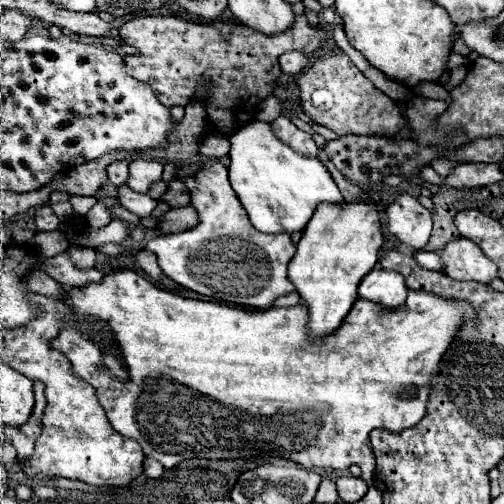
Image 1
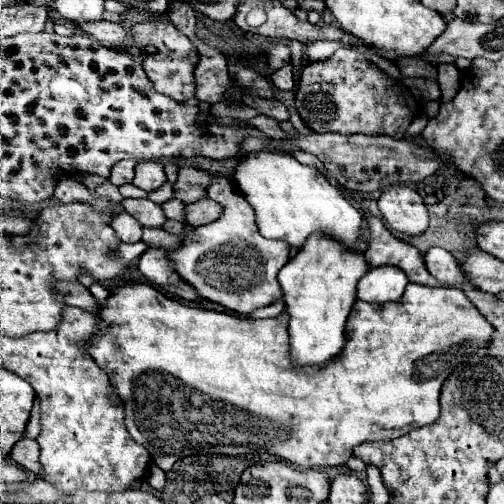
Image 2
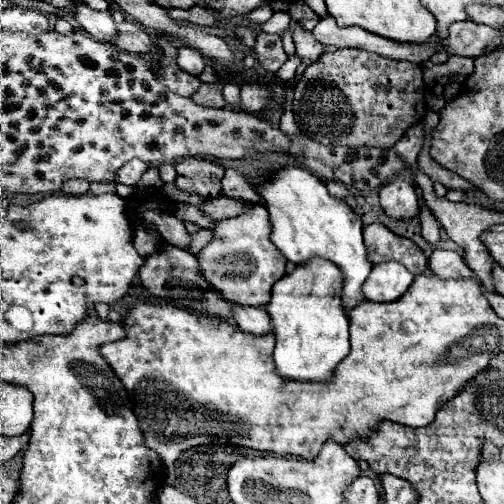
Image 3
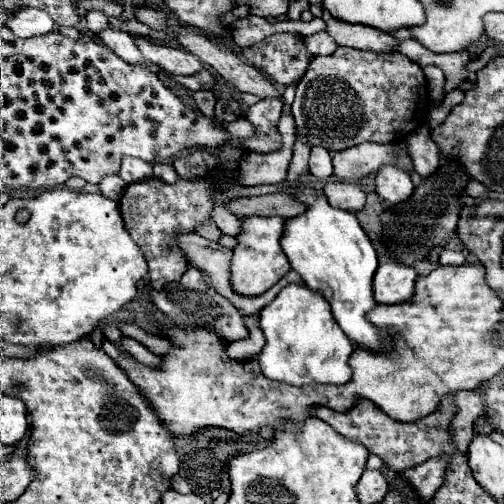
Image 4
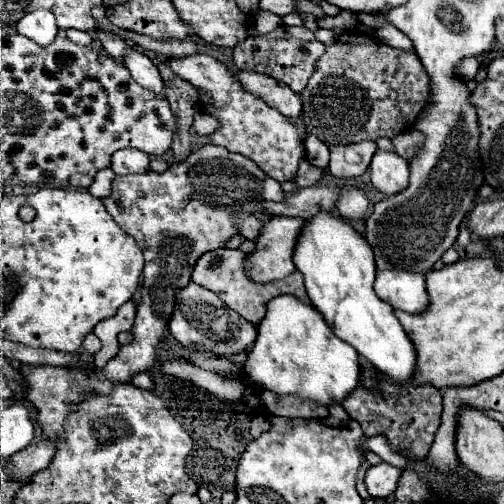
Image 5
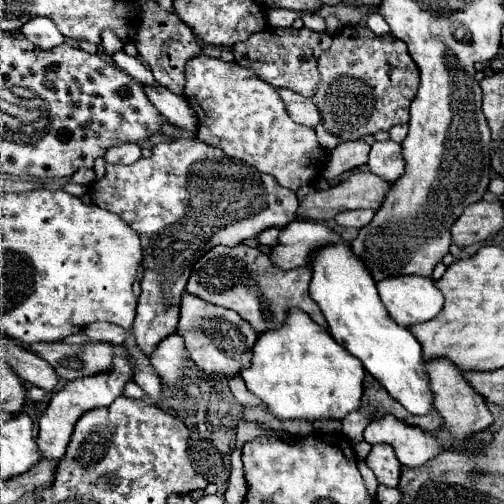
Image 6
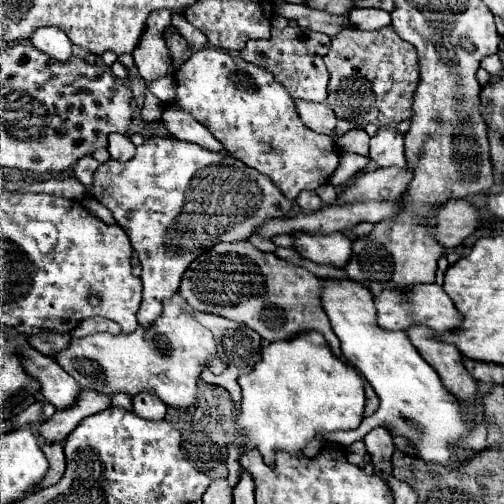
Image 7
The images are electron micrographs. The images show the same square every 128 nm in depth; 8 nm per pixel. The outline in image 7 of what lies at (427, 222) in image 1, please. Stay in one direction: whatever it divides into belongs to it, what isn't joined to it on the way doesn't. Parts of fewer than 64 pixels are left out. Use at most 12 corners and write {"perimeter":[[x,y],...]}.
{"perimeter":[[394,126],[370,138],[378,166],[404,166],[404,134]]}

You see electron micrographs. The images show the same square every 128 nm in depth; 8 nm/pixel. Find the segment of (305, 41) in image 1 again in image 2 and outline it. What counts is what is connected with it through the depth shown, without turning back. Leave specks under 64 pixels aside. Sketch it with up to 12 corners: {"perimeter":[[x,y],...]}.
{"perimeter":[[164,18],[132,28],[156,54],[142,66],[158,92],[194,98],[196,46]]}

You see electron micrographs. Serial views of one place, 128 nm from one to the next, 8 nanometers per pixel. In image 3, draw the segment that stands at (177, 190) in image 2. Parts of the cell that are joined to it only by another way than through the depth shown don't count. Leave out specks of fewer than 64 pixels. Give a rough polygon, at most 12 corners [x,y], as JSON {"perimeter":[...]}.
{"perimeter":[[204,158],[176,164],[176,186],[216,198],[224,168]]}

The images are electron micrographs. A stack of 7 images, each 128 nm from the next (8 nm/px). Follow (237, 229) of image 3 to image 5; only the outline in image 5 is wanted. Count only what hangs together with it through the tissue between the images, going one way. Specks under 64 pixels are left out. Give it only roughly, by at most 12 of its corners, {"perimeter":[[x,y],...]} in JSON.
{"perimeter":[[272,216],[248,254],[256,282],[294,272],[292,252],[306,222]]}

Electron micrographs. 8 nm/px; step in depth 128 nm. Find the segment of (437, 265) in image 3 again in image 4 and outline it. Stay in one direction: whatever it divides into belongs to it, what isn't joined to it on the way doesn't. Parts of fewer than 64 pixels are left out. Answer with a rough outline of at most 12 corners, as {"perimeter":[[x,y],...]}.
{"perimeter":[[454,250],[440,252],[440,264],[462,264],[464,256]]}

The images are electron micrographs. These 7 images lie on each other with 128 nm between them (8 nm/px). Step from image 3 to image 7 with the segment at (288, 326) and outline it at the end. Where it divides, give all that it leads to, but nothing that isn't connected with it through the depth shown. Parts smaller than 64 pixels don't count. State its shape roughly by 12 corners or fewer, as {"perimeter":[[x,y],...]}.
{"perimeter":[[320,332],[262,348],[236,436],[268,466],[364,418]]}

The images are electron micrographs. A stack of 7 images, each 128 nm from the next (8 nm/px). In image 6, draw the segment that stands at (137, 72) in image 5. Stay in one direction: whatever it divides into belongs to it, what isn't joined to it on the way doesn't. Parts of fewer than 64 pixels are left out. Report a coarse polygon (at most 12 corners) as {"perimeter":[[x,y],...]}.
{"perimeter":[[144,88],[168,124],[196,134],[186,98],[166,88]]}

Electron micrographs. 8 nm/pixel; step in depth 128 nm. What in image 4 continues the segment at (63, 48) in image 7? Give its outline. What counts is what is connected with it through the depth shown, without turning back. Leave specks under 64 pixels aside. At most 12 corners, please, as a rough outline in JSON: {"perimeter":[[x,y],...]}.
{"perimeter":[[22,8],[8,22],[20,38],[44,36],[54,20],[40,8]]}

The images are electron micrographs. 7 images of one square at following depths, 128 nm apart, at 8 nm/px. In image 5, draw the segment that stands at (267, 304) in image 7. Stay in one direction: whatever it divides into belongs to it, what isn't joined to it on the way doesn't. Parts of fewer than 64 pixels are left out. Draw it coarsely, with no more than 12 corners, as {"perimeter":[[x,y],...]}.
{"perimeter":[[238,248],[200,256],[192,282],[216,292],[252,324],[292,294],[310,304],[302,272],[256,284]]}

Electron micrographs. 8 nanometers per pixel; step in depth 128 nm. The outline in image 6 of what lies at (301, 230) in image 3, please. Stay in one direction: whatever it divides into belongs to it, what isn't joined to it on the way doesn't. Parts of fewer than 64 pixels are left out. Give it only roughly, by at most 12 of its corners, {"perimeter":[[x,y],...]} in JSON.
{"perimeter":[[348,242],[316,252],[312,300],[330,334],[412,416],[434,392]]}

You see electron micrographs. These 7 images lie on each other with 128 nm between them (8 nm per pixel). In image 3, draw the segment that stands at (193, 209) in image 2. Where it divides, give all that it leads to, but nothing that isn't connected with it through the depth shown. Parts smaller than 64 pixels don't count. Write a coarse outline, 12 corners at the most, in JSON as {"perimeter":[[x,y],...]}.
{"perimeter":[[228,196],[200,206],[214,220],[240,216],[250,204]]}

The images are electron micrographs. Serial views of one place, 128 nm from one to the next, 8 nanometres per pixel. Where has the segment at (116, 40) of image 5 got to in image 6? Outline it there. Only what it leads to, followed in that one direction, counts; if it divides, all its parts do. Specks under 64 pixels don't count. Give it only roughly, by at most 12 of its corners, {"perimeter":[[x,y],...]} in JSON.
{"perimeter":[[118,50],[112,58],[120,70],[142,86],[158,85],[140,60]]}

